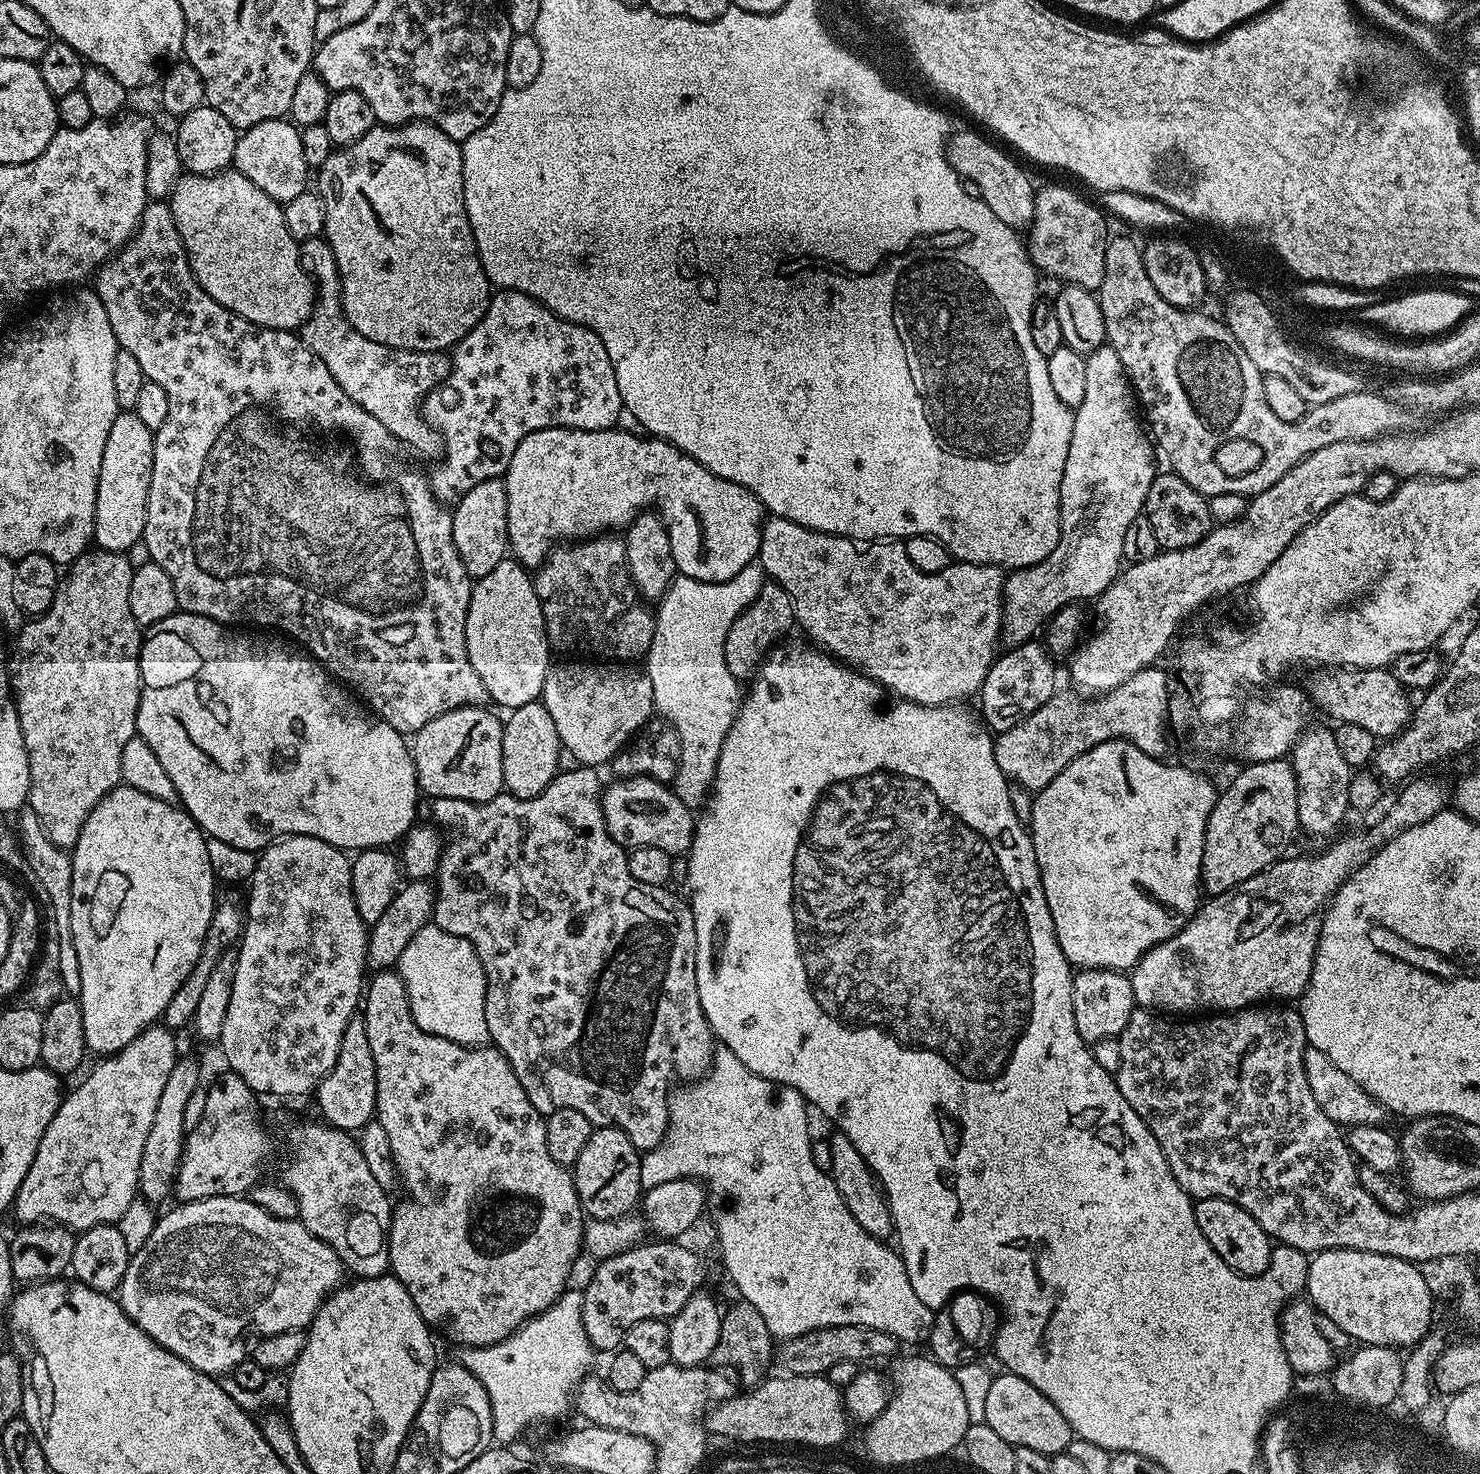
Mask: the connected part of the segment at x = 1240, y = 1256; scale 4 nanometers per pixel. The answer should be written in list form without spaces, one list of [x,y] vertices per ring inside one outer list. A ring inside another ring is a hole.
[[[1202,1198],[1195,1201],[1194,1218],[1198,1222],[1198,1230],[1214,1246],[1214,1254],[1226,1262],[1238,1274],[1243,1276],[1261,1276],[1272,1261],[1274,1241],[1271,1236],[1254,1222],[1254,1218],[1242,1206],[1230,1202],[1226,1198]]]

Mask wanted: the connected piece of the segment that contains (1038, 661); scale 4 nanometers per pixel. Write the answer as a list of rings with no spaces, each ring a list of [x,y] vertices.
[[[1036,643],[1018,644],[1004,650],[1008,652],[1001,651],[982,682],[978,693],[978,712],[993,733],[999,734],[1010,730],[1010,726],[1018,726],[1018,722],[1030,718],[1038,706],[1045,704],[1058,691],[1057,661],[1043,643]]]

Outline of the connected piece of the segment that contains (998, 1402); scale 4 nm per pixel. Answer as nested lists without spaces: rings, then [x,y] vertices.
[[[1003,1374],[984,1392],[983,1423],[990,1426],[1000,1437],[1006,1438],[1013,1448],[1029,1448],[1042,1454],[1054,1457],[1068,1451],[1068,1444],[1074,1439],[1070,1422],[1062,1418],[1062,1410],[1042,1394],[1042,1390],[1034,1390],[1026,1378],[1018,1378],[1011,1374]]]

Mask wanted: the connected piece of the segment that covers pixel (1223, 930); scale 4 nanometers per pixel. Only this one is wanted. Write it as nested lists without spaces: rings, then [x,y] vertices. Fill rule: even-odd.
[[[1420,774],[1415,778],[1409,779],[1407,783],[1399,789],[1401,792],[1397,794],[1396,801],[1389,806],[1388,813],[1386,813],[1377,824],[1372,824],[1369,828],[1362,829],[1361,832],[1352,832],[1349,836],[1342,837],[1337,844],[1330,845],[1325,852],[1320,852],[1317,856],[1289,855],[1287,858],[1281,858],[1277,860],[1275,864],[1270,865],[1266,870],[1254,874],[1254,878],[1246,878],[1246,882],[1242,882],[1238,886],[1234,886],[1230,890],[1226,890],[1217,896],[1208,896],[1207,899],[1201,903],[1200,907],[1197,908],[1196,913],[1186,922],[1186,926],[1182,926],[1182,930],[1178,930],[1178,934],[1174,934],[1166,942],[1155,944],[1155,946],[1153,946],[1130,970],[1132,989],[1134,990],[1134,998],[1136,999],[1137,1005],[1139,1005],[1141,1009],[1155,1010],[1160,1014],[1196,1012],[1199,1008],[1209,1008],[1207,1011],[1212,1014],[1231,1014],[1240,1011],[1241,1008],[1260,1006],[1265,1002],[1292,1002],[1303,996],[1306,986],[1310,982],[1312,963],[1316,957],[1316,947],[1320,941],[1321,912],[1325,905],[1331,901],[1332,897],[1336,895],[1337,890],[1340,889],[1340,887],[1342,887],[1342,885],[1344,885],[1373,854],[1380,851],[1381,846],[1390,843],[1398,834],[1410,830],[1410,826],[1418,826],[1422,822],[1434,818],[1434,814],[1445,811],[1447,804],[1444,803],[1446,803],[1447,800],[1449,803],[1450,800],[1449,789],[1447,792],[1447,790],[1444,789],[1442,781],[1435,780],[1434,777],[1426,775],[1430,774]]]

